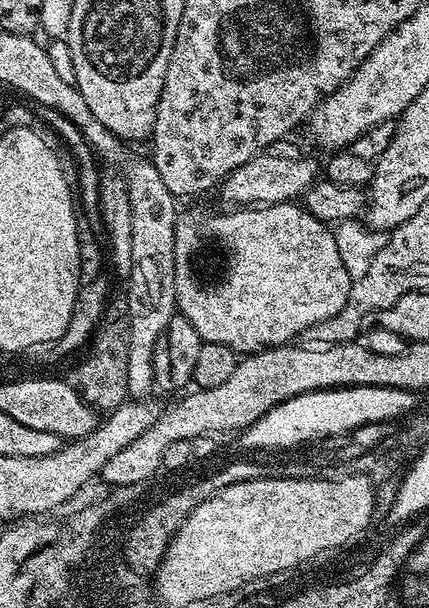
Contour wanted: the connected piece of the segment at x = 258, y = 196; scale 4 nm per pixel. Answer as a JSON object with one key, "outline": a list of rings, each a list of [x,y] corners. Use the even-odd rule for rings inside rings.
{"outline":[[[293,139],[277,140],[269,144],[260,154],[253,156],[244,166],[240,166],[229,177],[222,181],[220,192],[226,195],[227,205],[230,206],[265,206],[268,204],[284,204],[294,202],[305,193],[311,184],[320,176],[320,164],[317,164],[304,149],[298,144],[293,144]]]}

